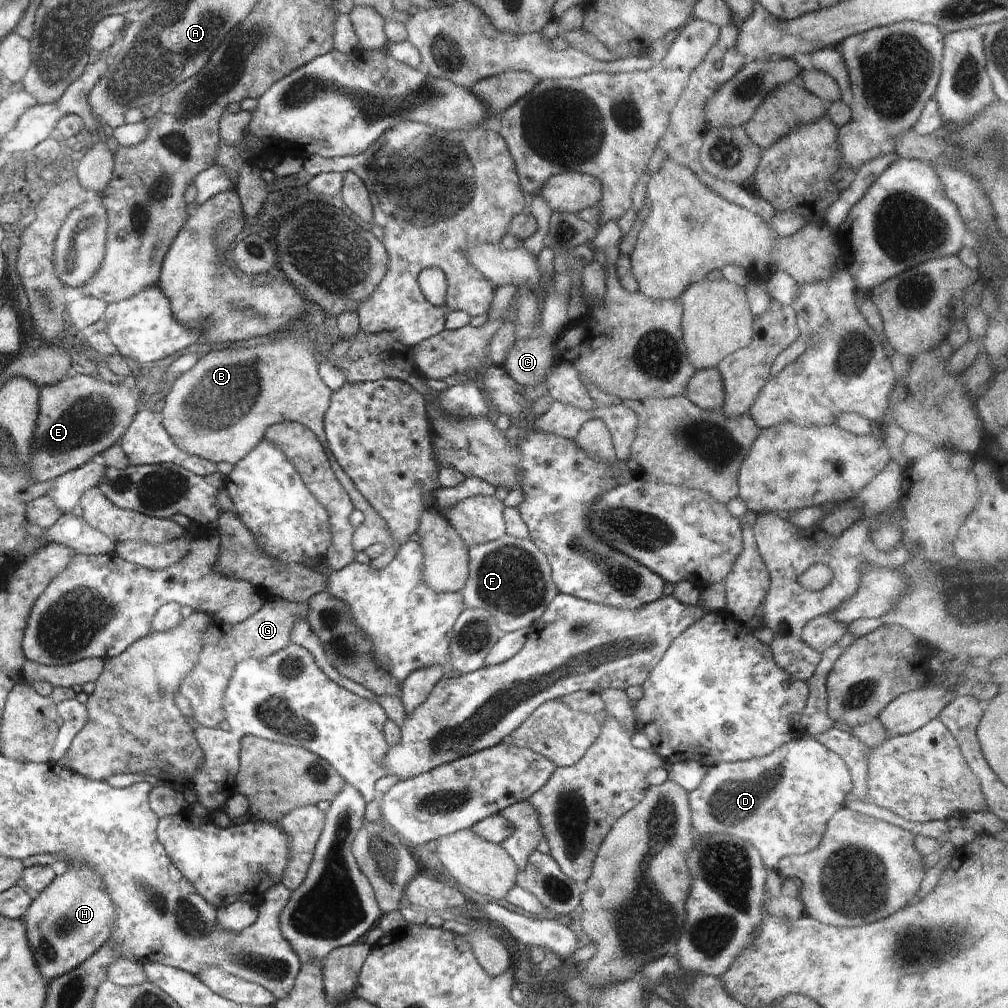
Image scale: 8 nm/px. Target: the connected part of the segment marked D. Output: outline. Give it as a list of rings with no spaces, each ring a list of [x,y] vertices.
[[[802,735],[766,756],[709,767],[698,788],[689,793],[691,821],[698,836],[730,832],[752,842],[764,866],[774,868],[784,856],[804,854],[820,845],[827,822],[844,806],[843,798],[850,790],[853,780],[846,763],[820,741]]]

